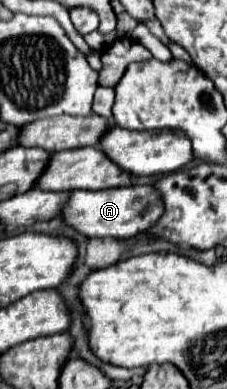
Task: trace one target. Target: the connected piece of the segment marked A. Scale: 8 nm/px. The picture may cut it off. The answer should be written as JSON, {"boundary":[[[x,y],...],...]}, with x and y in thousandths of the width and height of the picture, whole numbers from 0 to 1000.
{"boundary":[[[564,478],[476,488],[326,488],[282,524],[273,566],[388,612],[581,612],[652,591],[714,555],[714,519],[670,478]]]}

